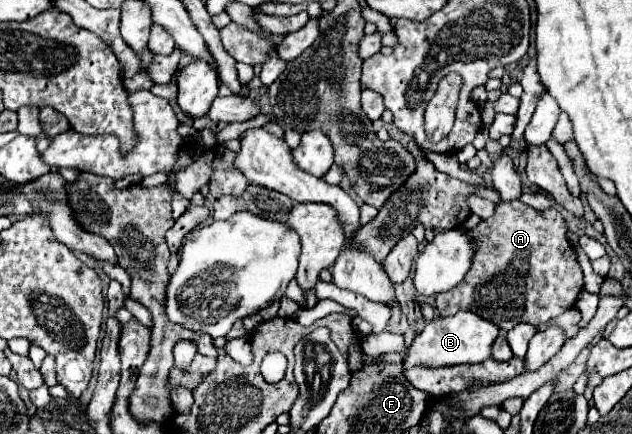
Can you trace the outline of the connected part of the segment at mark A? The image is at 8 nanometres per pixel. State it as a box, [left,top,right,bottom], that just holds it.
[436,201,584,331]

